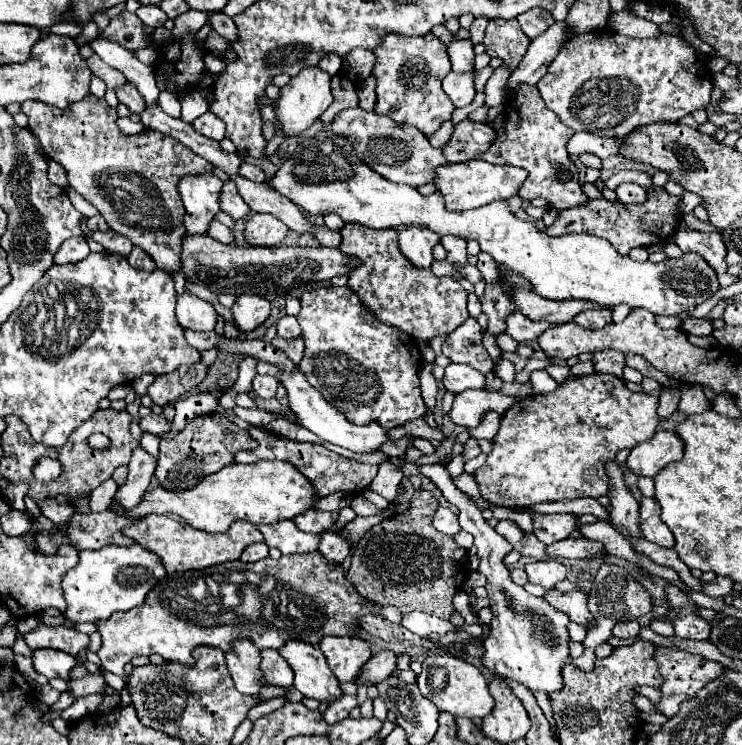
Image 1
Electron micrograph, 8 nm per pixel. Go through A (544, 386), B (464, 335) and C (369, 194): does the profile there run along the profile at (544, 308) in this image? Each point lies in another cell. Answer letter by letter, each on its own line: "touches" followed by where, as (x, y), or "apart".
A: apart
B: apart
C: touches (571, 298)

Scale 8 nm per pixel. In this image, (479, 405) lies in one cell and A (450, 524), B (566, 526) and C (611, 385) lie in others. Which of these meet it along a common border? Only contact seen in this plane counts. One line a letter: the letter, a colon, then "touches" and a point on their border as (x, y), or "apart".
A: apart
B: apart
C: touches (509, 408)

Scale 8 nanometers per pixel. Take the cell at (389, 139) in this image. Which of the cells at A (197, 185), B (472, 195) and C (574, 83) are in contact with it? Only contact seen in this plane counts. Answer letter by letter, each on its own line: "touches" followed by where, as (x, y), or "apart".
A: apart
B: touches (434, 170)
C: apart

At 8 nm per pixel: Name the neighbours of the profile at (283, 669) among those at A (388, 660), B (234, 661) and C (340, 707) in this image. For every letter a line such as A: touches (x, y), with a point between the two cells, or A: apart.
A: apart
B: touches (259, 664)
C: apart

